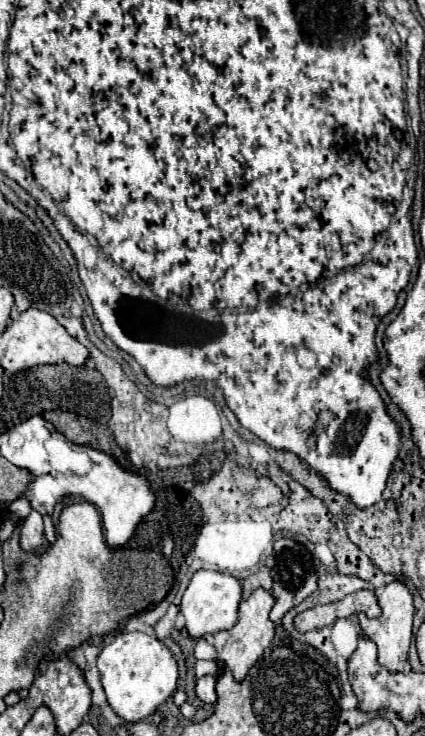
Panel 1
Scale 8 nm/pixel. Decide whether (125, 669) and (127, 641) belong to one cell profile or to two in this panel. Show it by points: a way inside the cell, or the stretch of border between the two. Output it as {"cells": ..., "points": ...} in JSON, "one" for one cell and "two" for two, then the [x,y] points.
{"cells":"one","points":[[129,652]]}

